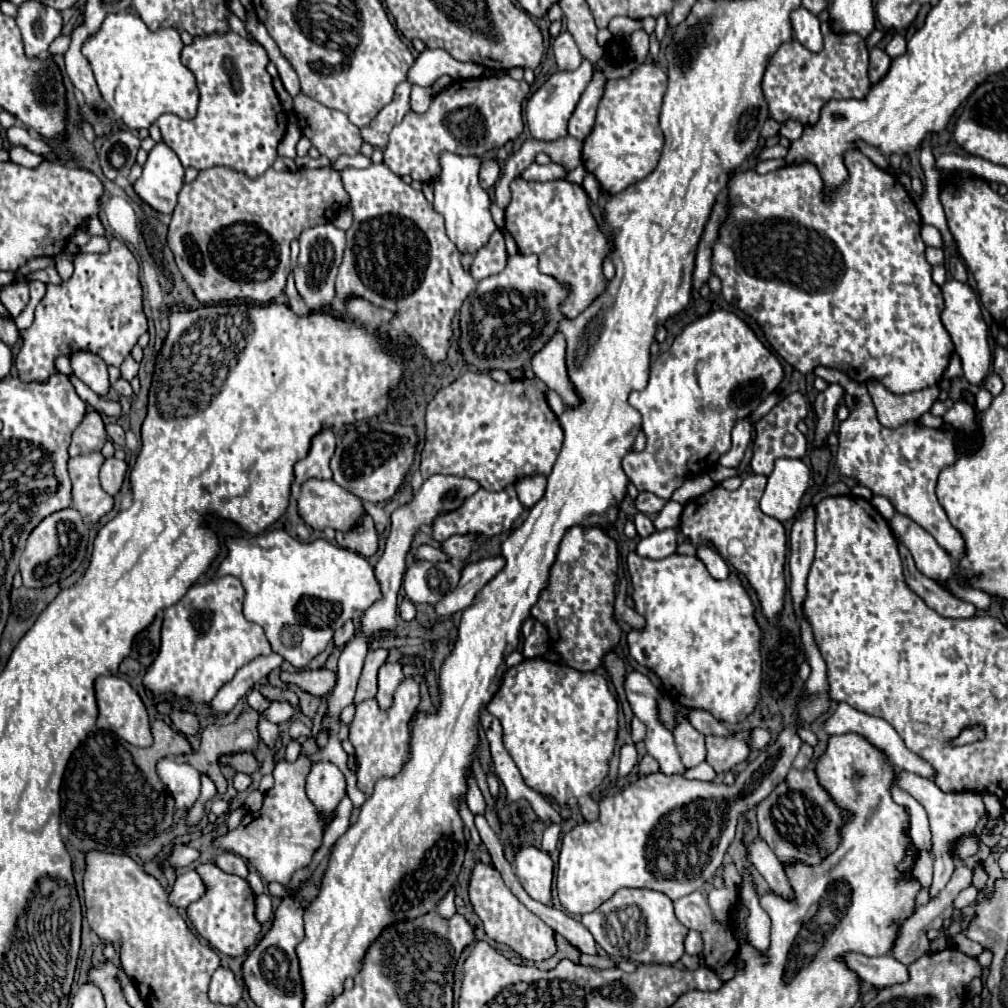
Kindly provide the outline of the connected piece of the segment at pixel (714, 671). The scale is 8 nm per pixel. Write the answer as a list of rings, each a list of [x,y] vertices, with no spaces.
[[[636,553],[628,555],[628,571],[632,577],[634,609],[644,615],[646,629],[628,633],[630,655],[652,669],[660,679],[666,695],[688,707],[710,711],[718,721],[740,723],[756,707],[762,687],[760,659],[760,627],[754,619],[754,605],[736,575],[726,581],[710,577],[706,565],[698,557],[672,555],[666,559],[646,559]]]

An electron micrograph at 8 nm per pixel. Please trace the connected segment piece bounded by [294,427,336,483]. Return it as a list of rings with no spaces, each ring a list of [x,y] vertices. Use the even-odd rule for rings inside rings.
[[[324,427],[320,433],[316,433],[312,437],[308,455],[294,465],[296,483],[304,483],[310,477],[332,479],[332,471],[330,471],[328,463],[334,453],[334,443],[336,443],[336,437],[334,437],[332,427]]]

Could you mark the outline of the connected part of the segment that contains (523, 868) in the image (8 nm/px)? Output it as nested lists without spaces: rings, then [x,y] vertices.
[[[522,845],[514,853],[512,867],[518,881],[532,899],[544,901],[544,905],[552,905],[550,891],[552,891],[554,869],[552,869],[552,859],[546,851],[542,853],[532,845]]]

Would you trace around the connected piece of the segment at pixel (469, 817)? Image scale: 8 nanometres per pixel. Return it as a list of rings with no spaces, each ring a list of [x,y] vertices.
[[[464,801],[460,803],[460,815],[462,815],[462,819],[466,821],[466,827],[470,829],[474,843],[480,843],[480,835],[478,835],[478,829],[476,829],[476,825],[474,825],[474,815],[470,813],[470,809],[468,809],[468,805],[466,805]]]

